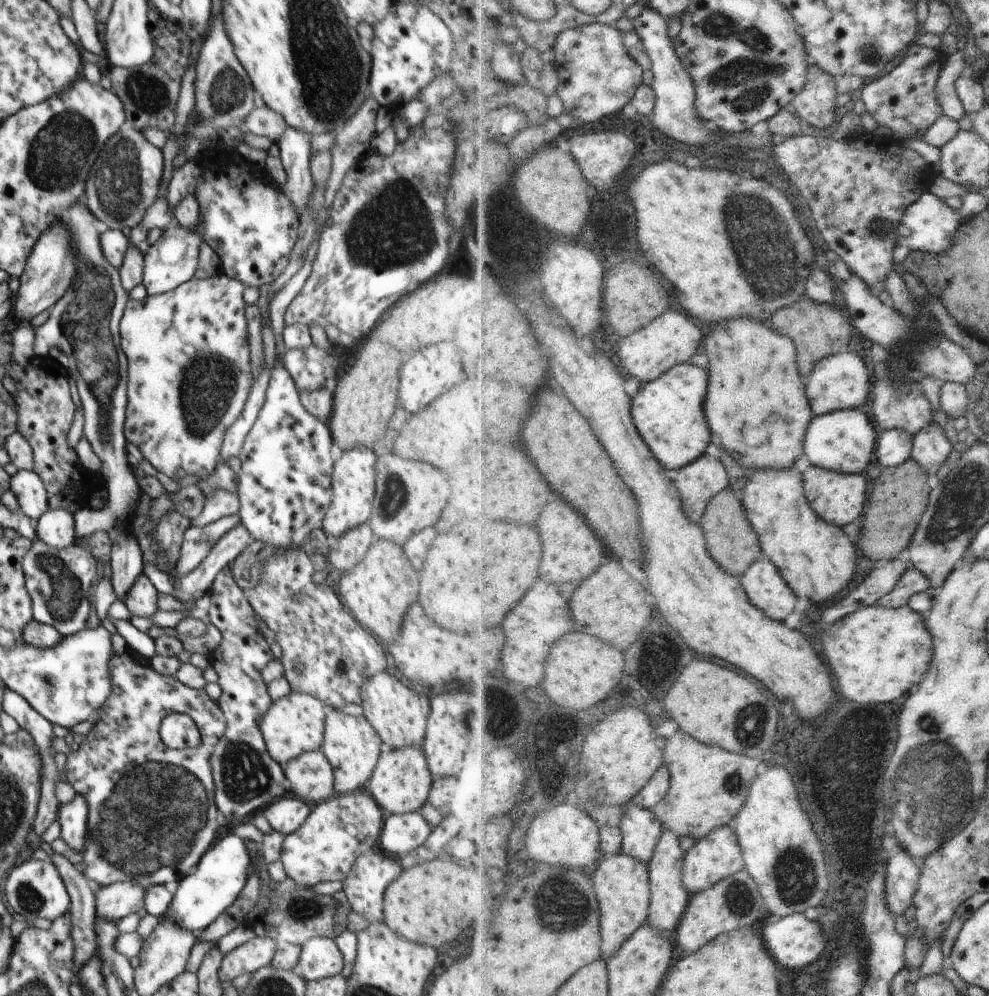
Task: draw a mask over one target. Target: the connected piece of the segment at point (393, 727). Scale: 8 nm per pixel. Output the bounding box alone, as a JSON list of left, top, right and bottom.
[360,671,430,749]

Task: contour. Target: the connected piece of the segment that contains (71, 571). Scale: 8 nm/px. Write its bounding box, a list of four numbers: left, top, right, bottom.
[22,540,97,637]

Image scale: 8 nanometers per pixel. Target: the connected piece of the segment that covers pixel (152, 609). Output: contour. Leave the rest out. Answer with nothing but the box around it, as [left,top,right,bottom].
[123,573,158,618]

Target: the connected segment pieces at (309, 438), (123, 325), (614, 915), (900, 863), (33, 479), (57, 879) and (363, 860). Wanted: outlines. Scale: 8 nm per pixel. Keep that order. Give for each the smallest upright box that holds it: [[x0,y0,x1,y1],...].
[[237,356,335,551],[119,272,254,480],[592,852,653,962],[886,848,920,916],[9,470,49,522],[3,858,70,926],[342,852,402,923]]

